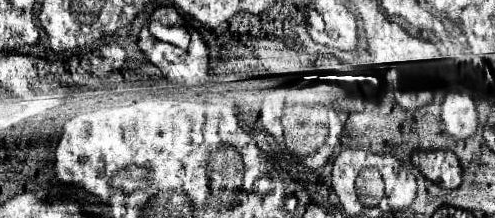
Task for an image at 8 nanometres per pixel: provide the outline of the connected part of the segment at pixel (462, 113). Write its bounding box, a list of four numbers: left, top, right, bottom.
[442,91,478,137]

